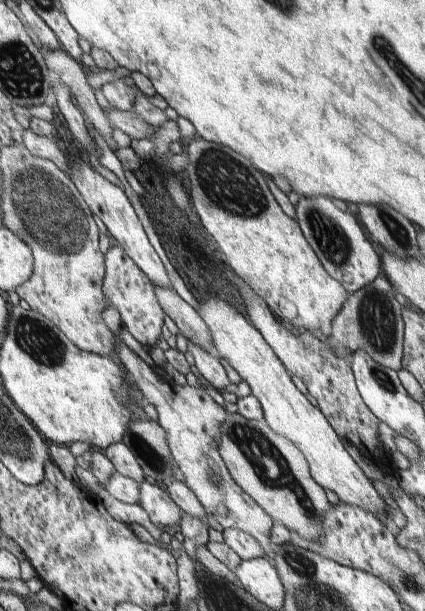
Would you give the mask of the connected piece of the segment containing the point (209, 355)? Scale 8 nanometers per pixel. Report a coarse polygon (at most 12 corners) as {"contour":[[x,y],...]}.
{"contour":[[187,340],[195,366],[214,388],[230,384],[219,356]]}

